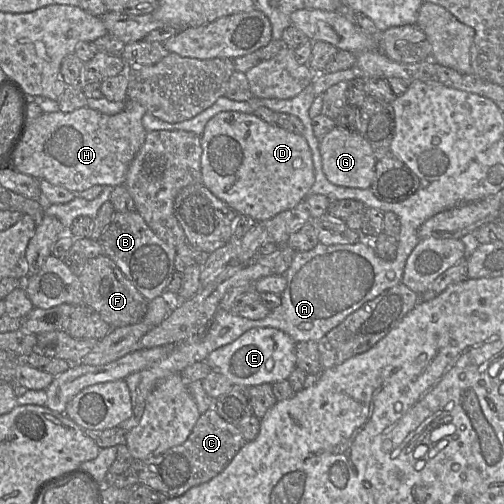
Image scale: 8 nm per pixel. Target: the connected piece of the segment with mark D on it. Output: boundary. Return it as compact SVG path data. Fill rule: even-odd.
M224 111L207 122L200 138L203 184L238 214L262 222L294 208L310 194L315 170L303 135L269 124L254 113Z

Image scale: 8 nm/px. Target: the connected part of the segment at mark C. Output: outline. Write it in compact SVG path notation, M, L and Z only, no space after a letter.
M215 407L202 413L188 438L165 452L142 460L139 484L155 489L168 498L180 496L193 486L219 474L245 444L239 427L223 419Z

